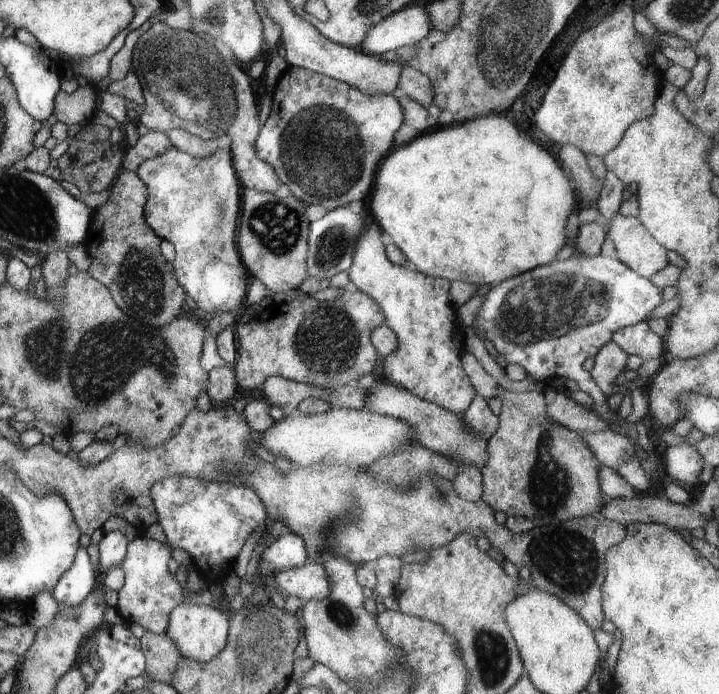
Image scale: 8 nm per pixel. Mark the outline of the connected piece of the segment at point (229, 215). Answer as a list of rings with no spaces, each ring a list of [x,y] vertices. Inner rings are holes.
[[[169,148],[165,154],[153,160],[145,160],[137,176],[145,182],[147,186],[147,206],[143,208],[147,224],[155,230],[155,234],[167,242],[173,244],[175,248],[175,258],[171,264],[175,264],[175,276],[179,278],[179,284],[183,286],[183,292],[197,304],[199,314],[229,314],[237,312],[239,304],[245,294],[247,286],[247,272],[241,256],[237,256],[239,250],[235,250],[237,244],[237,232],[235,232],[235,222],[239,214],[239,178],[235,168],[231,168],[233,158],[229,158],[227,150],[221,150],[213,154],[211,158],[199,160],[195,158],[189,150],[181,152],[177,148]]]

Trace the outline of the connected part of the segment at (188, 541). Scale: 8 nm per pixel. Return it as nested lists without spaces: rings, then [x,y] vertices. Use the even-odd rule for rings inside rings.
[[[167,476],[153,484],[151,498],[157,512],[159,528],[165,534],[165,544],[181,548],[191,556],[193,568],[213,586],[221,586],[225,572],[233,570],[233,560],[245,538],[253,530],[263,530],[267,508],[253,488],[233,480],[207,480],[189,476]]]

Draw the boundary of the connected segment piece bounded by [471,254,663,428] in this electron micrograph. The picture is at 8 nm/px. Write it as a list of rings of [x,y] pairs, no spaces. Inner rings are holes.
[[[575,254],[493,286],[483,296],[471,330],[479,340],[493,344],[507,364],[519,364],[535,382],[575,380],[579,390],[593,398],[595,414],[609,428],[609,420],[617,414],[607,408],[607,396],[601,394],[591,372],[583,370],[583,362],[593,360],[619,328],[643,322],[661,304],[661,292],[619,260]]]

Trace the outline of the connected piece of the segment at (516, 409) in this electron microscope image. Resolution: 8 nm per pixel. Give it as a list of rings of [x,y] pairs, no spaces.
[[[499,386],[495,394],[501,398],[501,414],[499,428],[487,442],[487,462],[479,470],[483,476],[481,500],[507,518],[527,518],[535,524],[533,528],[597,516],[605,506],[599,486],[601,464],[583,436],[549,416],[543,394],[505,392]]]

